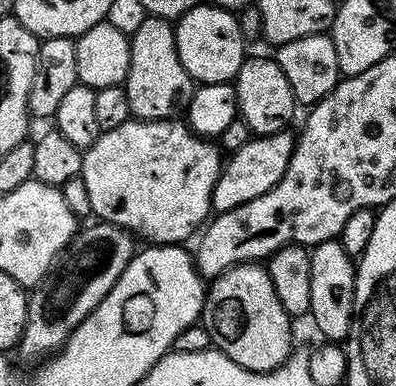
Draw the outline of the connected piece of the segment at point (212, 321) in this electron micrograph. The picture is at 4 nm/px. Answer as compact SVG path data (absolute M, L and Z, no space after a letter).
M242 262L240 266L229 268L206 287L201 324L209 332L212 347L246 370L275 370L293 353L293 319L281 308L267 267L259 262Z

